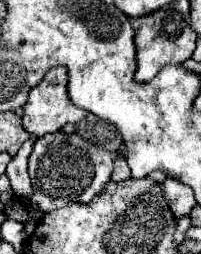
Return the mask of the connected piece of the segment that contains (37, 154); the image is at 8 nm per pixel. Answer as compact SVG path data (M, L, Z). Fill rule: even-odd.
M56 131L36 139L32 155L28 157L28 173L30 179L36 181L36 189L30 195L28 205L36 205L40 211L50 213L68 203L90 203L110 181L112 167L118 157L126 157L126 147L110 153L92 145L76 133Z

